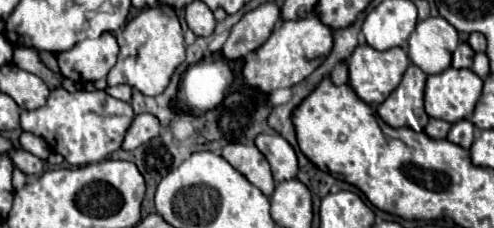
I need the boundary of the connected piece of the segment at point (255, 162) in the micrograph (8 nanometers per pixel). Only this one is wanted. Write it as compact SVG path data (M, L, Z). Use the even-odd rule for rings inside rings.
M226 145L222 157L240 171L254 187L258 187L266 197L274 193L274 179L266 157L254 145Z

